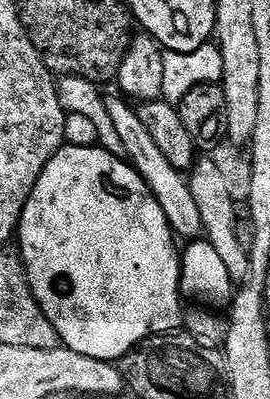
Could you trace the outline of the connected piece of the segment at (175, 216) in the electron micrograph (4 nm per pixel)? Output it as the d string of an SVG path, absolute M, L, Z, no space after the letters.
M113 93L112 96L107 96L104 99L104 108L108 110L108 116L113 121L113 132L117 134L122 151L124 147L123 154L127 156L137 173L146 181L146 185L152 190L152 196L156 198L158 205L162 205L162 213L166 213L173 232L177 236L185 235L185 240L195 240L202 231L200 214L198 213L198 205L194 205L194 197L181 172L176 171L166 161L166 157L162 157L158 145L154 145L154 141L151 140L150 133L146 133L146 125L142 125L142 121L138 121L136 107L129 100Z

